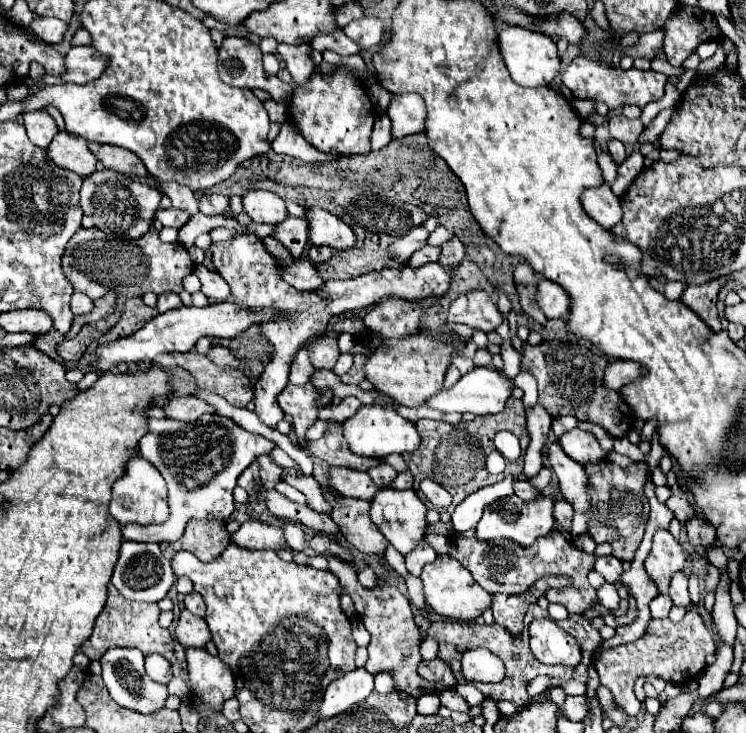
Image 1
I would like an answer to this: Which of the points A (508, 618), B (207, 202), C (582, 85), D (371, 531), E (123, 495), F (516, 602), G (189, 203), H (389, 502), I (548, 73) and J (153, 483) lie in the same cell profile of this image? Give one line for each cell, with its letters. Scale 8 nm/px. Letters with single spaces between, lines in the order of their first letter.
A F
B
C
D
E J
G
H
I

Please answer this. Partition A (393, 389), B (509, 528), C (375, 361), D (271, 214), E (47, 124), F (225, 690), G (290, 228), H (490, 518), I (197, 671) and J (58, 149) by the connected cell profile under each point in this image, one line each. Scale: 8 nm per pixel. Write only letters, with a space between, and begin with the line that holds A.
A C
B H
D
E
F I
G
J

